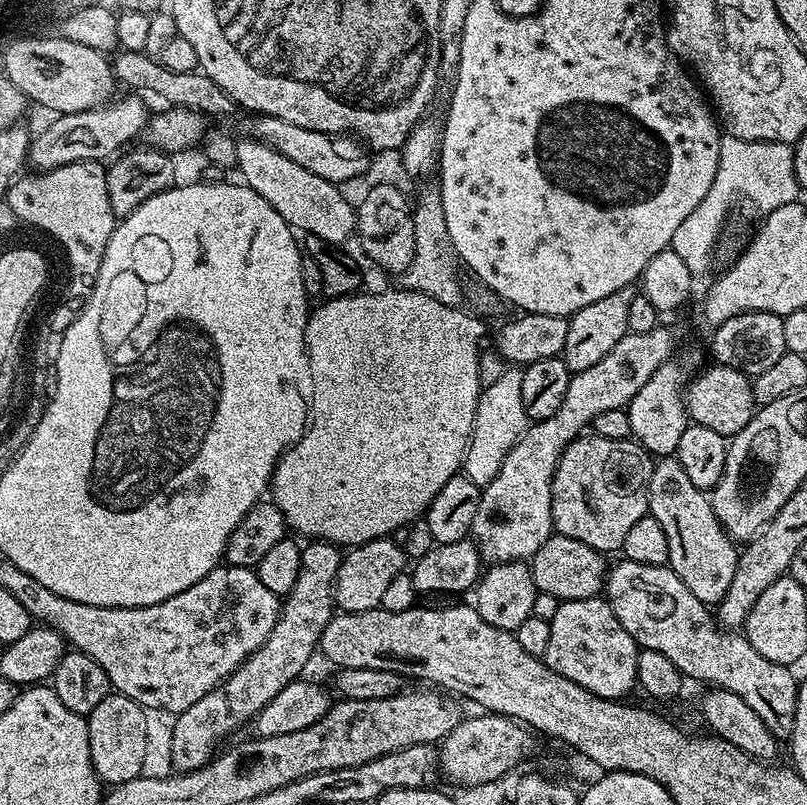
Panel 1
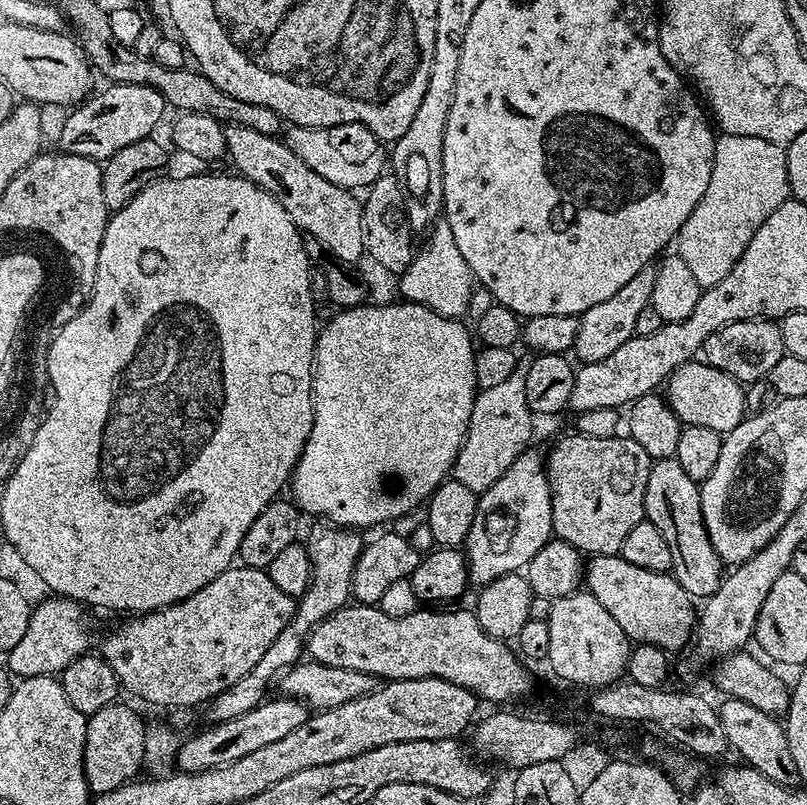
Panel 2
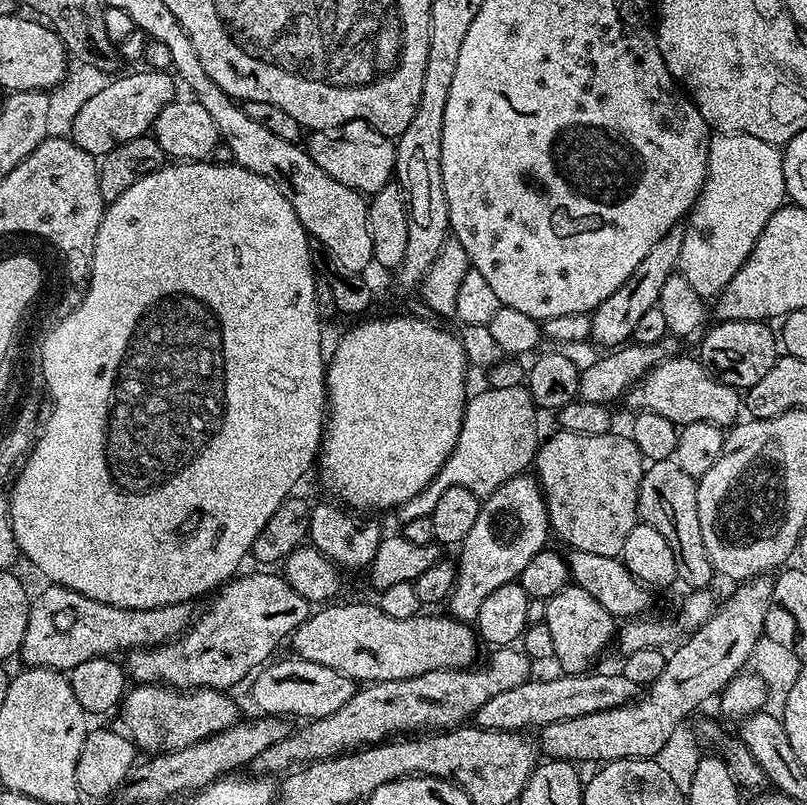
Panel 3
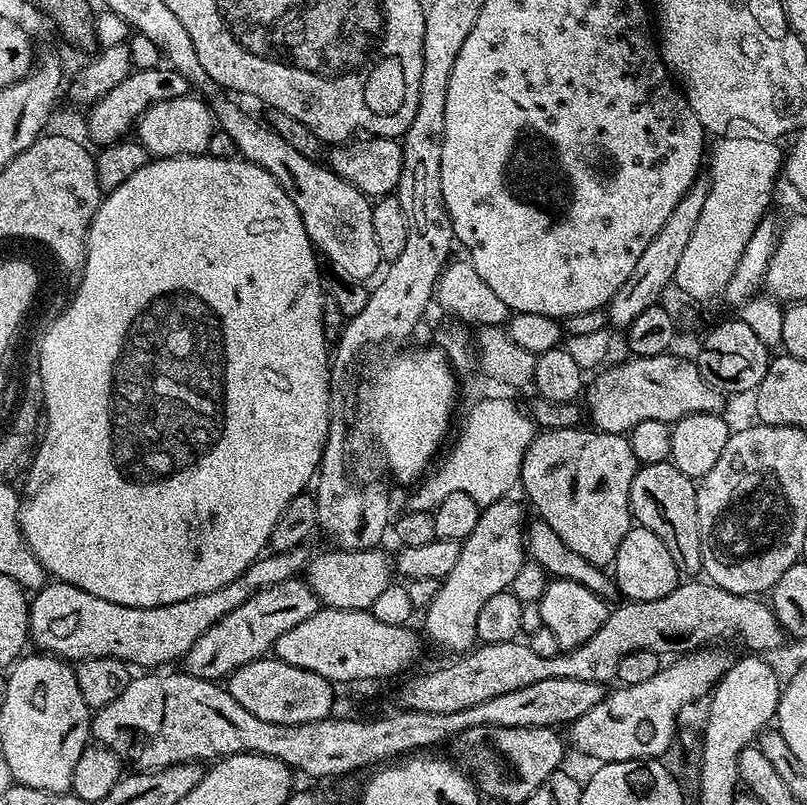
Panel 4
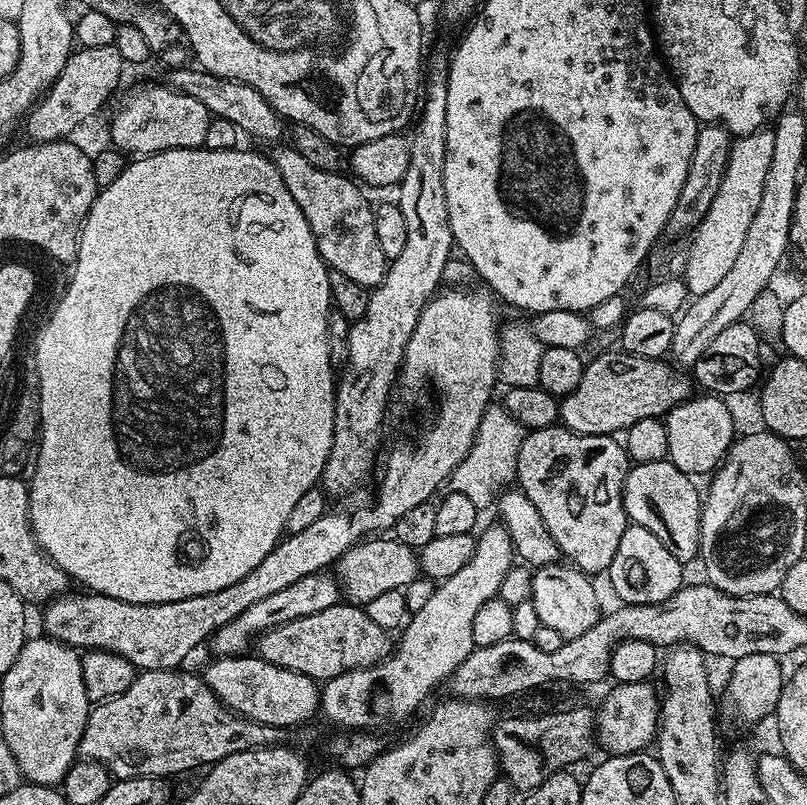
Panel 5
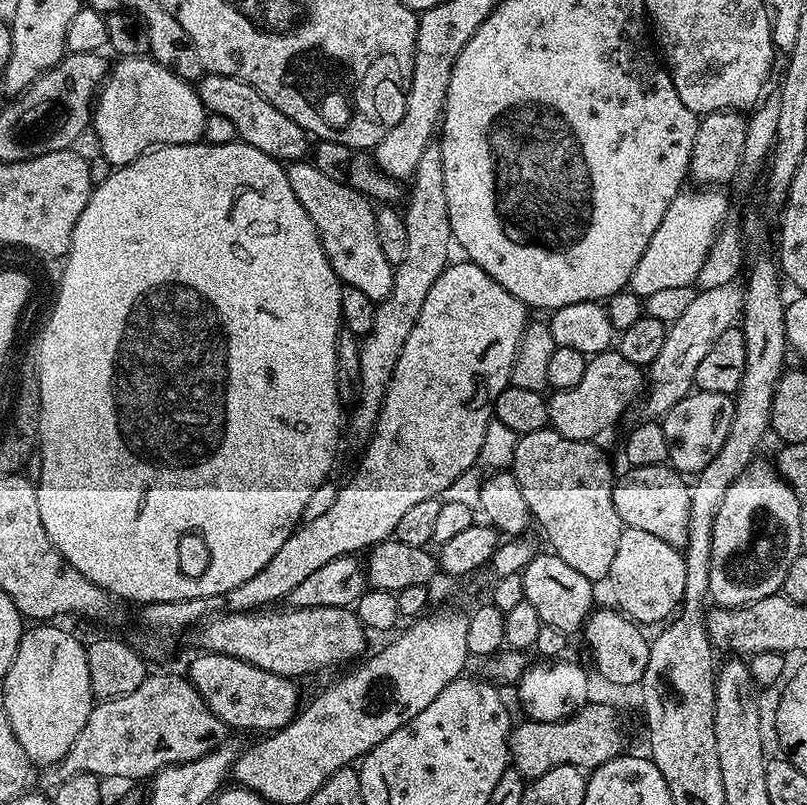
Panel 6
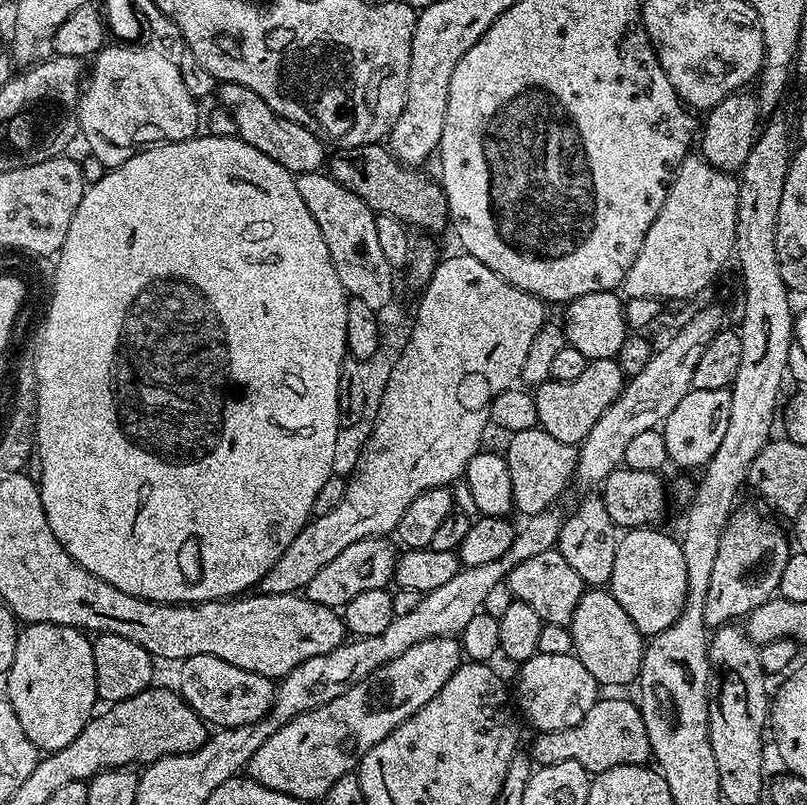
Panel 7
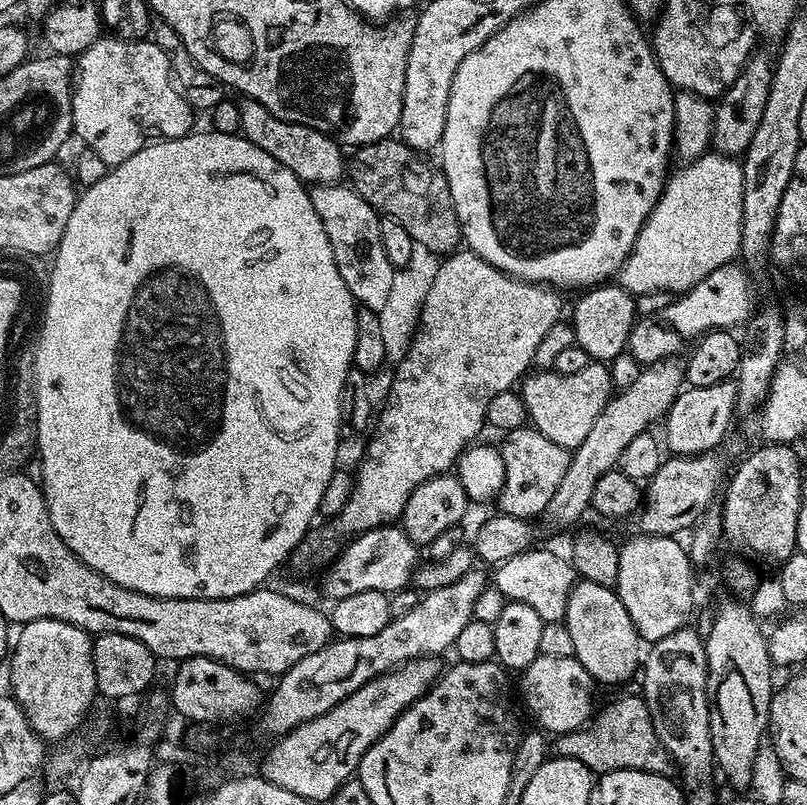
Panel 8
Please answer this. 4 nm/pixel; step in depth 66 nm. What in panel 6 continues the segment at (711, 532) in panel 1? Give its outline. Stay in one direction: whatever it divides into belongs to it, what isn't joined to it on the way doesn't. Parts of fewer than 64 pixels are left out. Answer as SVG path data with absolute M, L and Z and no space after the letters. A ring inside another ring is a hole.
M668 464L658 466L629 467L624 477L617 479L612 485L614 510L618 510L618 518L625 526L641 528L662 542L670 542L670 546L683 549L688 541L688 523L690 522L689 481L681 473Z

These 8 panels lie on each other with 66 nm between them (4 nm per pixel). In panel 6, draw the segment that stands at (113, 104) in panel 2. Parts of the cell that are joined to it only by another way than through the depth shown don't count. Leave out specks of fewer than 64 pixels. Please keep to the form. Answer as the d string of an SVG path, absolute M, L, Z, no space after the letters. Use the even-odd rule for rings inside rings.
M208 72L197 81L196 89L205 111L228 120L243 143L254 146L264 154L270 154L284 164L295 163L307 155L310 143L308 144L309 137L304 128L286 118L286 114L282 114L276 106L270 106L270 102L249 83L230 78L228 75L214 75Z

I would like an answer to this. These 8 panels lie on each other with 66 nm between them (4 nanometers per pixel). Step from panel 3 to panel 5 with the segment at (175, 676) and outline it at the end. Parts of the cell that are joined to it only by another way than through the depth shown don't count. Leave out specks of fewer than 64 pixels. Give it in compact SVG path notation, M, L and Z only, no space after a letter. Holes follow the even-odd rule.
M331 571L315 572L306 574L306 578L301 578L299 582L294 582L275 594L262 598L254 606L242 610L234 622L226 622L212 636L210 647L212 647L212 656L221 658L223 656L243 656L253 647L254 641L269 632L272 628L282 626L286 622L294 622L294 618L302 618L310 614L318 614L318 610L330 610L330 606L341 603L342 589L339 580Z

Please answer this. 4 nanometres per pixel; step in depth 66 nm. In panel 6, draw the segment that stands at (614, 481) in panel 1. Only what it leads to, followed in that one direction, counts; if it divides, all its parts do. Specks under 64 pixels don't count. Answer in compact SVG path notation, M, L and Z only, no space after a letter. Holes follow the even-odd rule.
M547 426L517 439L510 465L533 521L541 524L548 535L549 549L566 566L593 582L607 577L618 550L618 538L626 527L618 518L618 510L614 510L612 464L598 445L591 440L562 438Z

